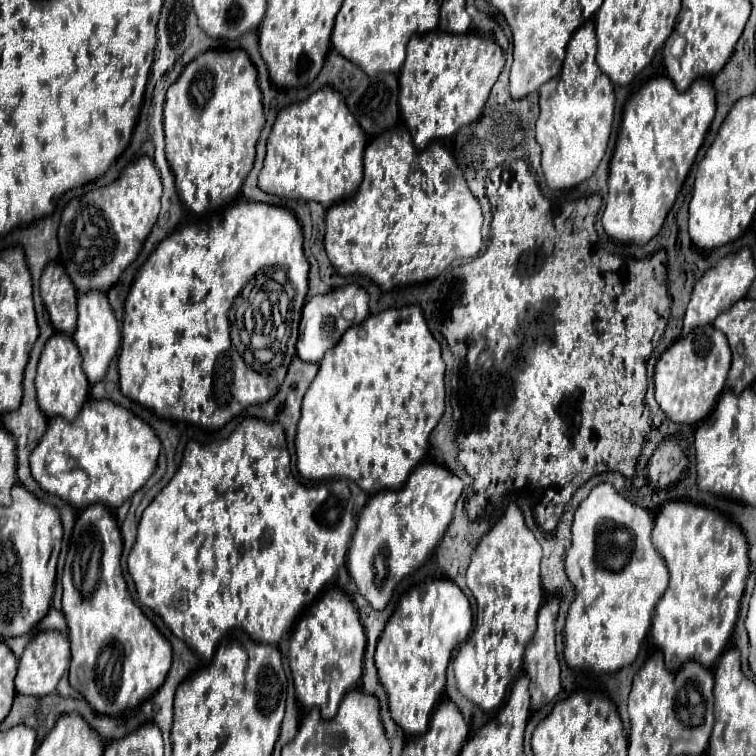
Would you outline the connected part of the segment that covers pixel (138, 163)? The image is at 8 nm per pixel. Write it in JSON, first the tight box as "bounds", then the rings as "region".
{"bounds":[59,156,161,292],"region":[[[149,156],[131,162],[121,176],[85,196],[73,198],[59,224],[61,262],[79,292],[109,290],[121,272],[137,258],[141,244],[149,236],[159,216],[161,176]]]}

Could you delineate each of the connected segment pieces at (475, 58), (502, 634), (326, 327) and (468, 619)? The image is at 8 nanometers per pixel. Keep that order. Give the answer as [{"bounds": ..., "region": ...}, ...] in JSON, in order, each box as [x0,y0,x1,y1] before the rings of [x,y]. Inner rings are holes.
[{"bounds":[399,28,503,152],"region":[[[439,28],[421,36],[411,36],[399,76],[399,108],[417,152],[431,140],[451,136],[459,128],[477,122],[503,66],[503,50],[487,36],[471,32],[457,36]]]},{"bounds":[455,504,545,710],"region":[[[509,504],[495,526],[479,540],[467,568],[467,586],[477,602],[475,628],[455,658],[459,692],[481,710],[495,710],[517,680],[523,652],[537,628],[537,612],[545,600],[539,580],[541,546],[523,522],[517,504]]]},{"bounds":[297,284,369,364],"region":[[[351,284],[351,286],[345,286],[345,288],[337,288],[337,290],[331,290],[329,294],[317,294],[317,296],[311,296],[305,306],[303,306],[303,314],[301,314],[301,322],[299,322],[299,338],[297,338],[297,356],[305,362],[313,362],[313,364],[319,364],[325,356],[325,352],[329,352],[331,348],[337,346],[337,342],[341,340],[341,336],[345,334],[347,328],[351,328],[353,324],[359,324],[363,322],[365,318],[369,316],[369,294]],[[347,306],[353,306],[355,308],[355,318],[351,322],[343,320],[341,312],[343,308]]]},{"bounds":[375,580,473,734],"region":[[[427,580],[411,587],[399,600],[375,650],[379,682],[387,690],[393,720],[405,734],[423,734],[445,686],[445,670],[453,650],[473,626],[471,604],[451,580]]]}]

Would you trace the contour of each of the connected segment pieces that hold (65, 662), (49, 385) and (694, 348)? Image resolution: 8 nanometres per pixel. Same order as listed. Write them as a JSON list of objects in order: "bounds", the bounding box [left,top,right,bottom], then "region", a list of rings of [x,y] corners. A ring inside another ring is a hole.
[{"bounds":[15,630,69,696],"region":[[[47,630],[33,636],[33,640],[25,646],[21,658],[19,658],[19,670],[15,678],[15,690],[19,694],[29,696],[47,696],[53,694],[61,676],[69,670],[69,638],[63,632]]]},{"bounds":[35,332,89,420],"region":[[[55,332],[49,338],[49,344],[45,344],[39,364],[37,364],[37,376],[35,376],[35,388],[37,388],[37,402],[39,408],[45,412],[45,416],[61,416],[65,420],[75,420],[77,412],[81,410],[83,402],[89,394],[89,380],[81,368],[81,354],[77,352],[77,346],[73,344],[73,338],[63,332]]]},{"bounds":[655,326,731,424],"region":[[[701,326],[675,340],[655,366],[655,398],[661,410],[677,424],[699,424],[715,406],[731,368],[731,352],[725,336],[713,326]]]}]

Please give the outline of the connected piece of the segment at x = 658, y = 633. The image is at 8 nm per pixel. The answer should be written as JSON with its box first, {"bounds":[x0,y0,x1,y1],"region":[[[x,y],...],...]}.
{"bounds":[651,502,749,670],"region":[[[667,502],[661,506],[651,540],[657,548],[657,552],[663,556],[671,580],[669,588],[665,590],[663,598],[655,606],[653,622],[651,622],[651,636],[655,644],[665,654],[665,666],[669,670],[681,668],[687,660],[695,660],[703,664],[705,668],[711,668],[719,654],[725,650],[729,636],[733,632],[737,614],[739,614],[739,602],[745,590],[745,582],[749,576],[749,544],[743,534],[743,530],[725,518],[723,514],[717,514],[705,506],[693,504],[693,502]]]}

